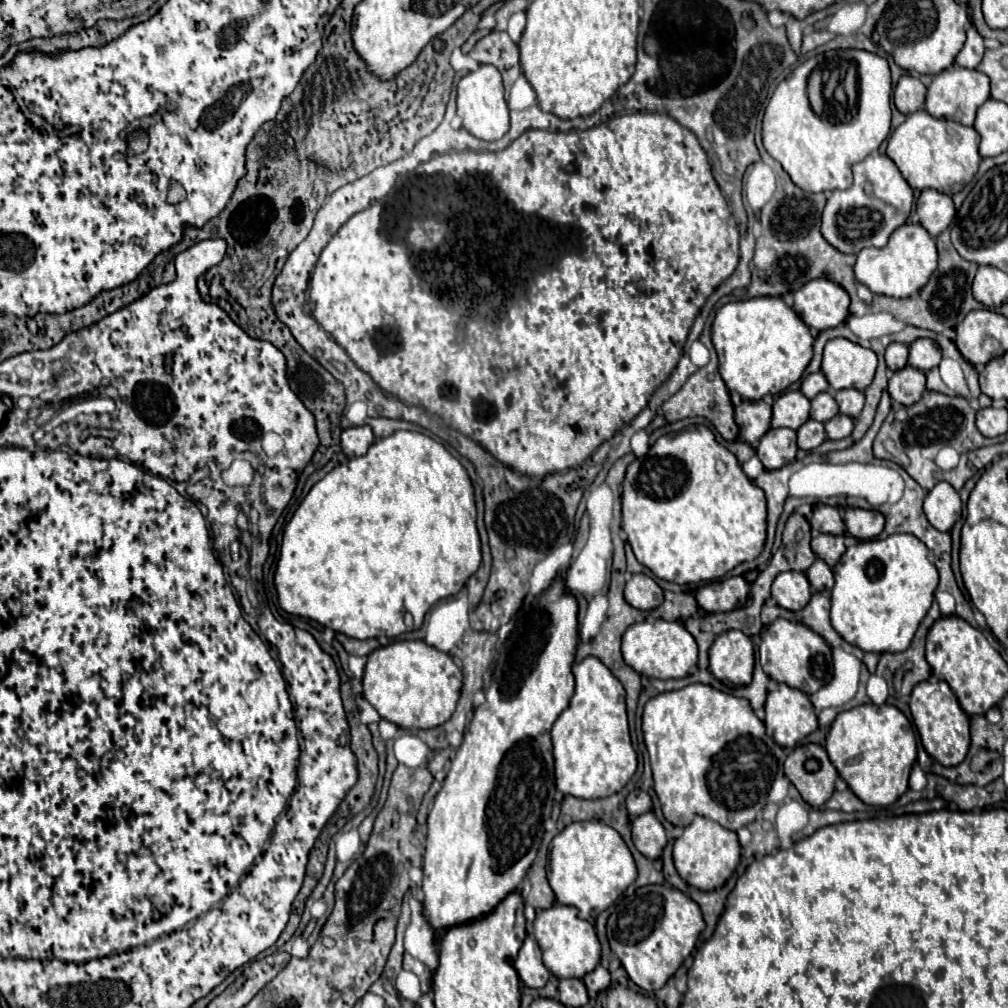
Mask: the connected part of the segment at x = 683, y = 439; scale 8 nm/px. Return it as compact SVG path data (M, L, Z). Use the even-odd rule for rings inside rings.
M692 425L660 437L644 457L634 459L626 467L622 481L622 529L638 563L648 567L658 579L678 585L712 581L760 555L766 541L766 497L744 475L738 459L714 439L708 427ZM718 459L724 461L726 475L716 471Z

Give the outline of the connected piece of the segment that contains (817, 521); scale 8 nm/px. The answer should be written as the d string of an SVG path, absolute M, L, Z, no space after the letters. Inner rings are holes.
M816 505L810 523L812 523L812 529L818 531L818 533L844 535L844 521L842 521L842 515L836 507Z

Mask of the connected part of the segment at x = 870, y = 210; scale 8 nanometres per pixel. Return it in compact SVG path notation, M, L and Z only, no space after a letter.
M878 151L852 167L854 183L850 189L836 189L826 201L822 213L822 235L842 253L860 253L864 247L884 247L894 229L906 223L914 193L898 167Z

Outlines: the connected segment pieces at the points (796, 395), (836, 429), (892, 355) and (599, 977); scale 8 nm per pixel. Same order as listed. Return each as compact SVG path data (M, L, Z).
M800 391L782 393L772 405L772 427L798 429L810 419L810 401Z
M836 415L828 423L824 423L824 427L826 427L828 439L844 439L844 437L848 437L852 433L854 421L848 415Z
M890 343L886 347L886 365L892 371L898 371L906 365L908 361L908 347L902 343Z
M598 965L592 973L588 973L584 979L584 985L588 987L588 991L594 991L594 993L600 993L600 991L604 991L608 985L610 985L610 973L602 967L602 965Z

